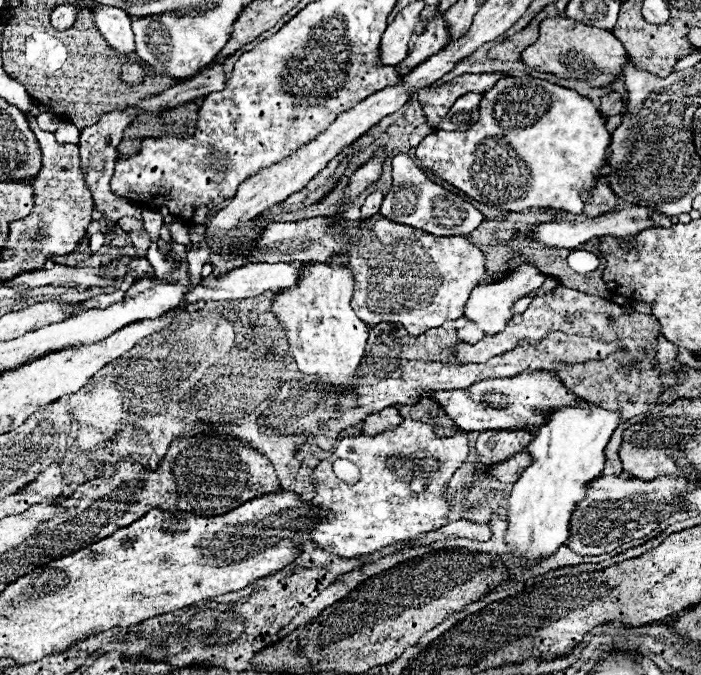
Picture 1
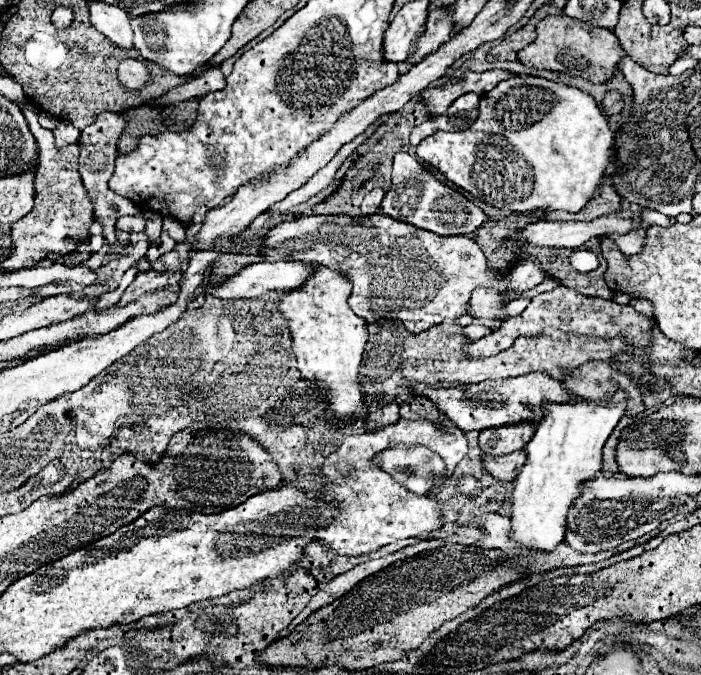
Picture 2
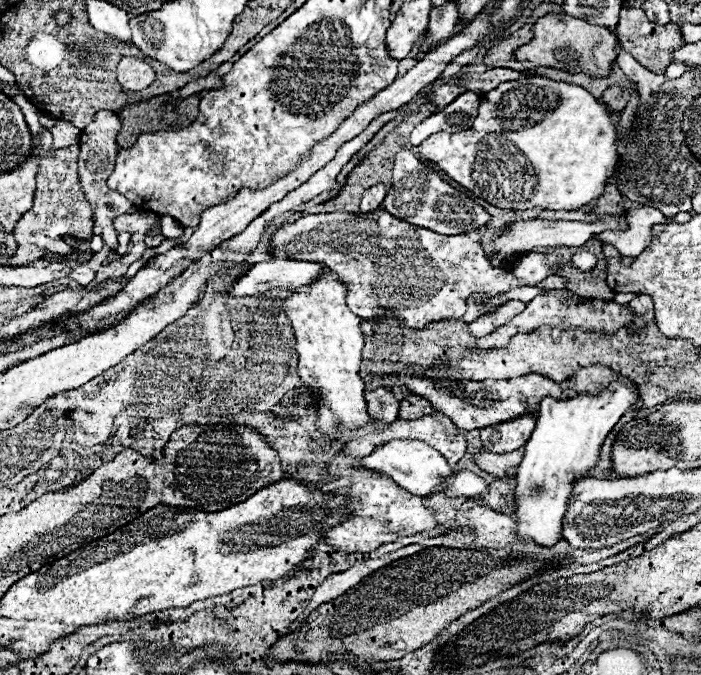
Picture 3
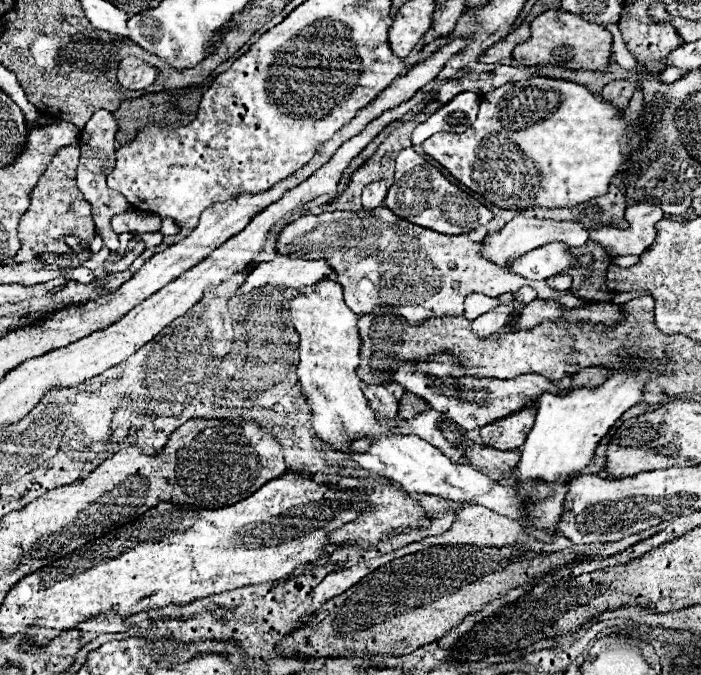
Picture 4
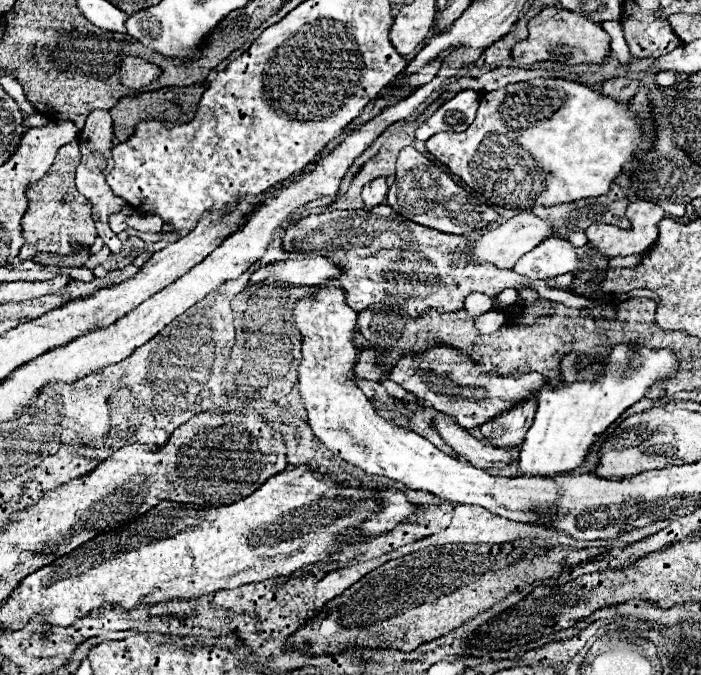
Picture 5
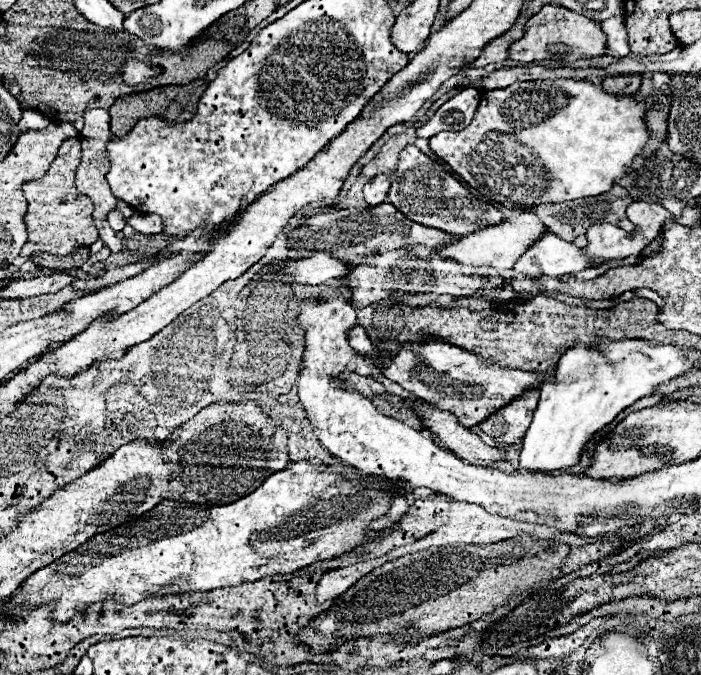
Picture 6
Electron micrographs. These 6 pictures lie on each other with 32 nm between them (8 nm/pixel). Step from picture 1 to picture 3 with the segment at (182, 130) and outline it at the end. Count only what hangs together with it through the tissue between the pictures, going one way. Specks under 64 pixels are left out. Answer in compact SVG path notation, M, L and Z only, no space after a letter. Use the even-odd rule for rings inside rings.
M166 94L142 100L138 104L124 106L118 116L122 120L122 130L118 134L118 146L130 148L136 144L142 132L154 130L178 130L192 124L198 116L200 96L190 96L184 100L166 100Z

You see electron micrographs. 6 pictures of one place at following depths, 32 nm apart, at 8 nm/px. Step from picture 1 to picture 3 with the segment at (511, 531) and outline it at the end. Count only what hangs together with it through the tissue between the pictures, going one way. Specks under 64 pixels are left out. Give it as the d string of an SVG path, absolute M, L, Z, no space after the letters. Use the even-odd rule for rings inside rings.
M616 380L600 396L576 394L568 400L544 398L540 402L540 416L524 446L524 460L516 474L514 522L520 540L552 548L562 538L562 522L574 484L598 466L600 448L616 422L630 410L636 388L636 384L624 386Z

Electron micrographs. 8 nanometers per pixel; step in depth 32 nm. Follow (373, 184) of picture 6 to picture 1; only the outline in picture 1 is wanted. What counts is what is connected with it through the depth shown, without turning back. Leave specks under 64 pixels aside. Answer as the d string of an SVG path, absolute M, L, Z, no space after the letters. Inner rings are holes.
M374 192L374 194L370 194L370 196L364 200L360 220L368 220L370 216L378 214L378 208L380 208L380 204L382 204L382 198L384 198L384 196L382 196L382 192Z

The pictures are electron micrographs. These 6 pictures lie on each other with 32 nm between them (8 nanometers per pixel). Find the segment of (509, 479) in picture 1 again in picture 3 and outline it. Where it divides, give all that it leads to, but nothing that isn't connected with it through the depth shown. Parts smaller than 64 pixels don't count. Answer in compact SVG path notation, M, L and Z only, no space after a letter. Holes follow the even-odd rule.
M482 450L474 456L474 460L488 474L494 474L498 478L512 478L516 476L518 462L522 462L522 450L514 450L508 454L492 454Z

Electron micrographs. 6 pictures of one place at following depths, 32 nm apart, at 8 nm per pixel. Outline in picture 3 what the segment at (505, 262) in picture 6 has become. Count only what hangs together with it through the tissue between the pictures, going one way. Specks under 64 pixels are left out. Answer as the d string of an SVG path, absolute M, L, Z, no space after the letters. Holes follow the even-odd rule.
M622 212L618 218L616 216L606 216L602 220L590 222L590 224L582 224L582 222L552 222L552 220L538 220L538 218L530 218L530 220L522 220L518 218L504 236L494 238L494 252L500 256L508 256L508 254L518 254L518 252L528 252L530 248L548 248L550 244L558 244L558 246L568 246L568 248L576 248L582 246L584 242L588 242L594 234L604 232L604 230L626 230L628 228L628 220L626 220L626 212Z

